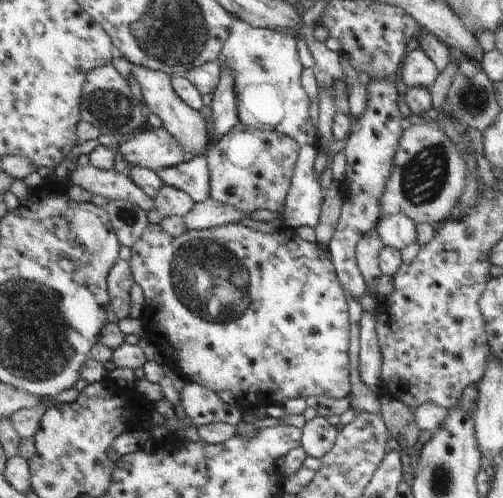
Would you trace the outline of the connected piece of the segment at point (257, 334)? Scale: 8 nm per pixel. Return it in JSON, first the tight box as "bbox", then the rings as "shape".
{"bbox":[129,224,349,410],"shape":[[[149,224],[149,230],[143,234],[143,238],[135,244],[131,250],[131,260],[129,260],[135,282],[143,288],[145,296],[145,308],[141,314],[141,320],[145,322],[145,340],[149,340],[153,346],[155,344],[167,344],[165,352],[171,356],[171,362],[175,368],[181,372],[181,380],[191,382],[191,384],[201,384],[205,388],[211,388],[215,392],[229,390],[237,404],[241,404],[245,410],[249,408],[259,408],[259,406],[281,406],[289,398],[309,398],[309,396],[329,396],[329,398],[343,398],[349,396],[349,380],[347,380],[347,302],[343,294],[343,286],[337,280],[335,266],[327,260],[327,252],[321,250],[317,244],[309,244],[301,240],[295,230],[285,230],[283,226],[275,230],[273,234],[263,234],[255,232],[247,226],[239,224],[229,224],[223,228],[213,228],[213,230],[187,230],[187,234],[173,238],[171,234],[163,232],[163,226],[153,226]]]}

